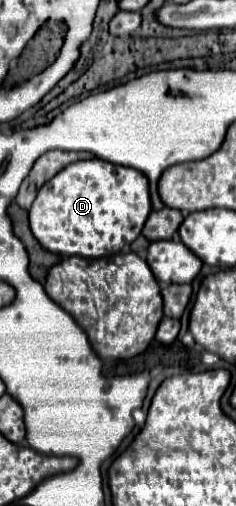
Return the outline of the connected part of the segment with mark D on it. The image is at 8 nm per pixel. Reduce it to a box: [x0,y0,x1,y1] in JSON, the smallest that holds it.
[29,158,151,258]

